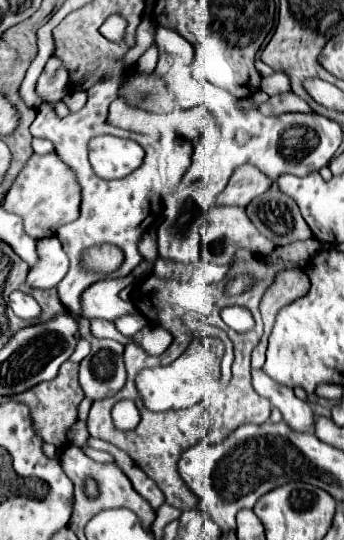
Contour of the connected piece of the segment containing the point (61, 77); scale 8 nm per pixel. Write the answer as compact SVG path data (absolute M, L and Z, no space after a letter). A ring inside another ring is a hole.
M55 55L49 57L49 61L47 61L39 81L37 81L37 87L35 87L37 95L43 101L55 103L55 101L63 99L67 87L69 87L69 73L67 73L67 69L63 67L59 57L55 57Z

